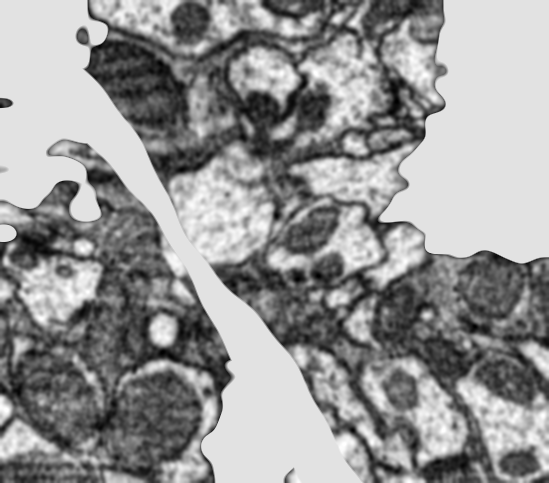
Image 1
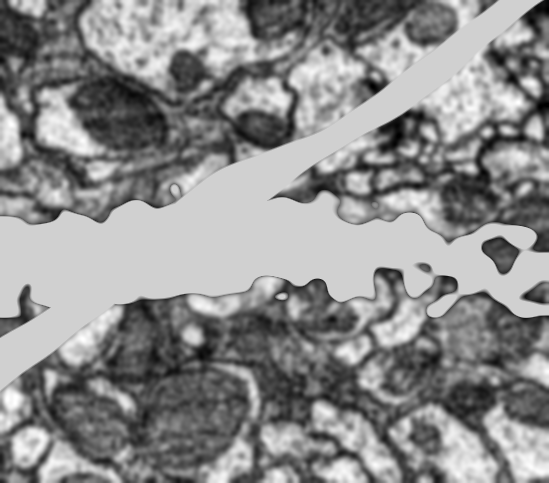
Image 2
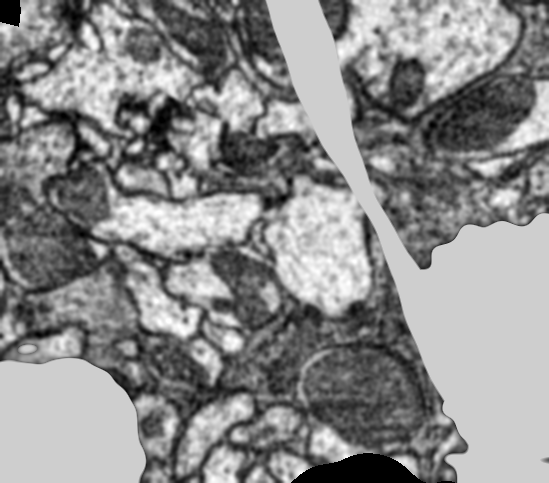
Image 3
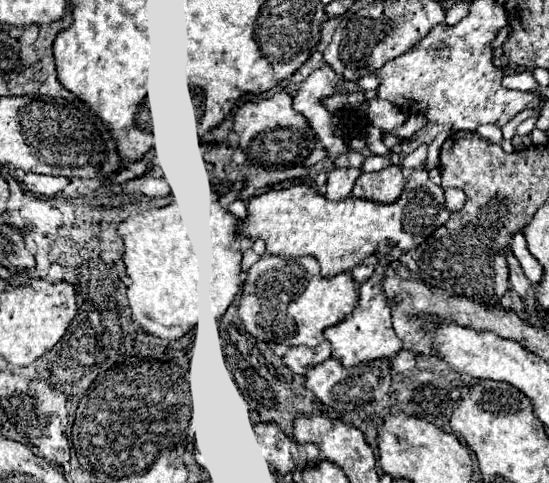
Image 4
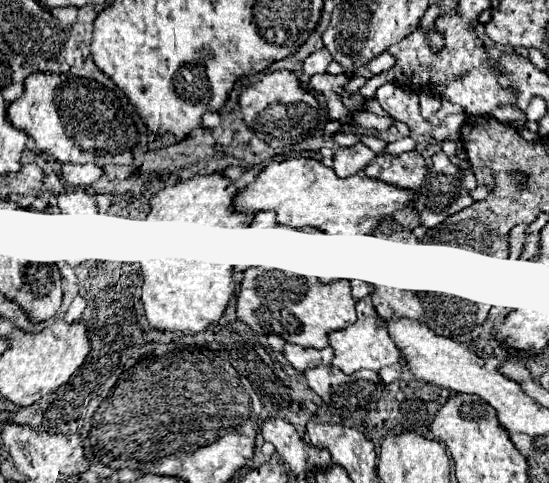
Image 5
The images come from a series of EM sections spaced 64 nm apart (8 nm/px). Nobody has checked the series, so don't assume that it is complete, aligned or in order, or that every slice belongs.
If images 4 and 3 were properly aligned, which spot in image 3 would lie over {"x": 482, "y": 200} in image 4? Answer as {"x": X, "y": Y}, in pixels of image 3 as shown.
{"x": 26, "y": 189}

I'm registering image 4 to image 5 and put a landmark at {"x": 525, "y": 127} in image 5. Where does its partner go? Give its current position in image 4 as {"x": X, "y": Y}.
{"x": 506, "y": 142}

